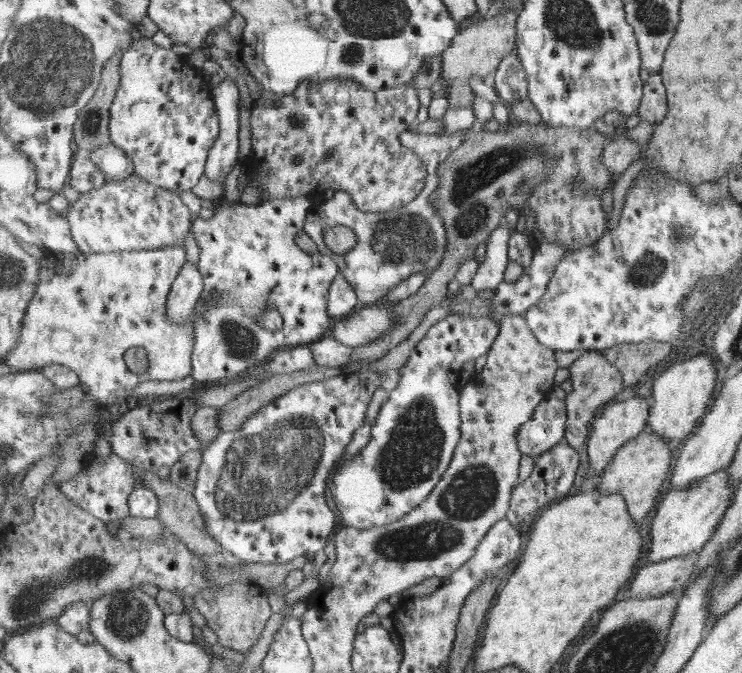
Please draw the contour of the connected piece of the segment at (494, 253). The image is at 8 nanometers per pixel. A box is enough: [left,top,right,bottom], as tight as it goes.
[471,224,516,291]

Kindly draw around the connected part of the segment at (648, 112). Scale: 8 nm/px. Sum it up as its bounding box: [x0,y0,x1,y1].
[637,73,671,125]

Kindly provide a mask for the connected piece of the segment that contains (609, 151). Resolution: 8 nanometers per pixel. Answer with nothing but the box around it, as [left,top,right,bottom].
[602,125,640,176]

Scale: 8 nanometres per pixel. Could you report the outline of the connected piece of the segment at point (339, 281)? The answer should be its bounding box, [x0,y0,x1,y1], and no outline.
[328,272,361,320]

